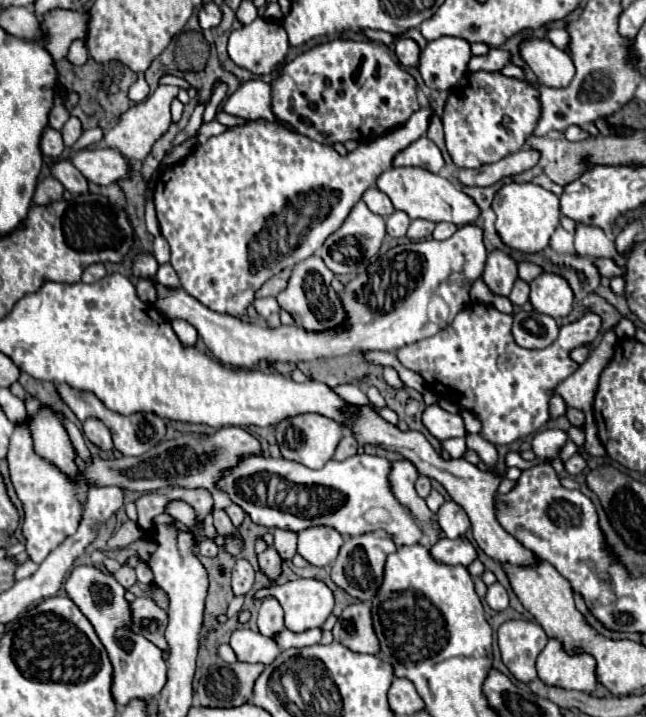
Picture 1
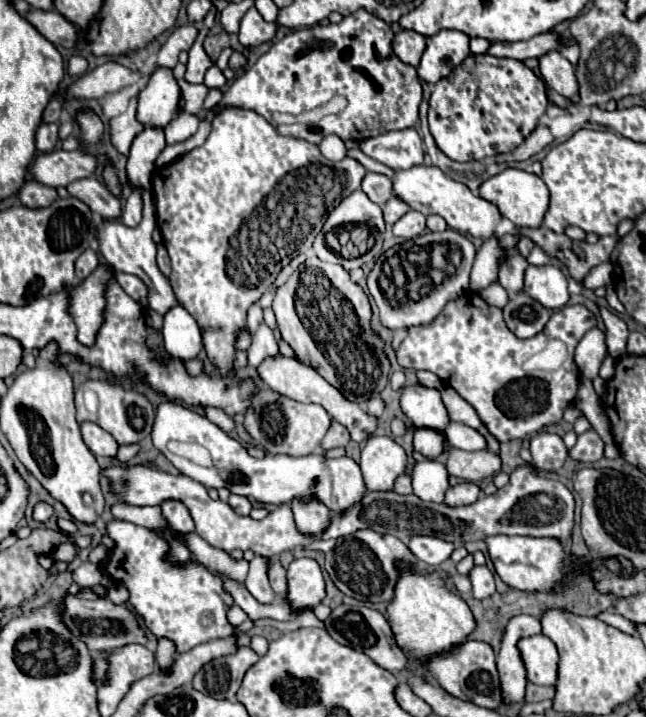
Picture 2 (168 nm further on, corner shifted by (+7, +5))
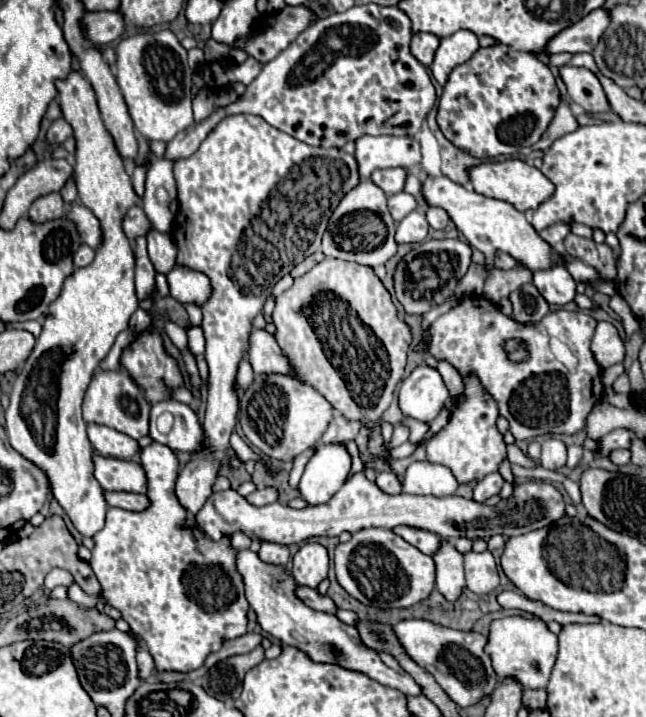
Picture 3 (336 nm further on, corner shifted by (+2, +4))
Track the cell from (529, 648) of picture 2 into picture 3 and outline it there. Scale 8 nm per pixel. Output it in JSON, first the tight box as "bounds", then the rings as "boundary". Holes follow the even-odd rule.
{"bounds":[486,618,558,688],"boundary":[[[500,618],[490,626],[486,652],[492,656],[492,666],[502,676],[514,676],[524,688],[544,688],[558,654],[558,636],[552,634],[538,618]]]}

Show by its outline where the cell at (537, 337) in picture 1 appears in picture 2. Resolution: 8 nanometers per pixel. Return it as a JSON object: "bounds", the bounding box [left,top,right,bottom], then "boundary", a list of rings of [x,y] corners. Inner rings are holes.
{"bounds":[503,291,549,339],"boundary":[[[525,291],[509,297],[509,303],[503,307],[503,315],[507,327],[521,339],[537,335],[549,321],[549,309],[531,299]]]}

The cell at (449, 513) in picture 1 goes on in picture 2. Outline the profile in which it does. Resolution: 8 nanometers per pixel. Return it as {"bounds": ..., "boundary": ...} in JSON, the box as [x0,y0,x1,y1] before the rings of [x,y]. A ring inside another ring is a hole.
{"bounds":[445,483,481,505],"boundary":[[[459,483],[455,487],[451,487],[445,495],[445,503],[447,505],[471,505],[479,499],[479,493],[481,493],[481,487],[477,483]]]}

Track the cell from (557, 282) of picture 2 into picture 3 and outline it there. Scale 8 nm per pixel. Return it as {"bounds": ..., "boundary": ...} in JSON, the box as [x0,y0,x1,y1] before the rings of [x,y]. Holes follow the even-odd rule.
{"bounds":[534,264,576,306],"boundary":[[[554,264],[546,270],[536,270],[534,286],[546,298],[546,302],[554,306],[564,306],[576,296],[576,282],[564,264]]]}

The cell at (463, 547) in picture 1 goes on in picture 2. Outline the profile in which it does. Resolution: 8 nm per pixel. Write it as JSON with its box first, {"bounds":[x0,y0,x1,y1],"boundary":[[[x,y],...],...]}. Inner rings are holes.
{"bounds":[409,537,453,565],"boundary":[[[411,537],[409,539],[409,545],[411,553],[423,561],[423,563],[429,563],[429,565],[441,565],[445,559],[449,559],[449,555],[453,553],[453,545],[447,543],[447,541],[441,541],[439,537]]]}

